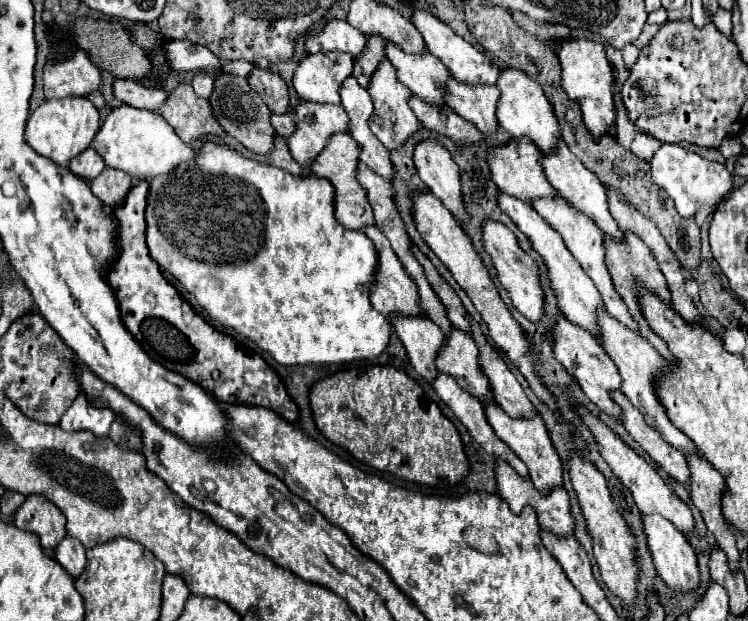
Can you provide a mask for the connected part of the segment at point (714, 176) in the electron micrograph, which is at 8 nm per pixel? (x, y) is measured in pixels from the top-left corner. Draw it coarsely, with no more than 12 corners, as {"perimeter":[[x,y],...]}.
{"perimeter":[[662,144],[650,166],[678,214],[718,204],[732,174],[676,144]]}

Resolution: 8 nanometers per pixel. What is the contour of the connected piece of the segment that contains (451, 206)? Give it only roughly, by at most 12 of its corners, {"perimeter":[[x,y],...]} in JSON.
{"perimeter":[[434,138],[414,146],[414,166],[428,190],[458,218],[460,172]]}

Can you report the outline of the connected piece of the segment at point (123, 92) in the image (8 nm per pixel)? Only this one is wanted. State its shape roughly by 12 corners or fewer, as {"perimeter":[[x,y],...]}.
{"perimeter":[[114,78],[114,96],[134,108],[158,110],[168,98],[160,88]]}

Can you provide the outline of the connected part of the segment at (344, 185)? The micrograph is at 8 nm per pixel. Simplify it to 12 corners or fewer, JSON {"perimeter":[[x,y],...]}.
{"perimeter":[[334,134],[310,170],[336,188],[340,224],[374,224],[356,180],[360,146]]}

